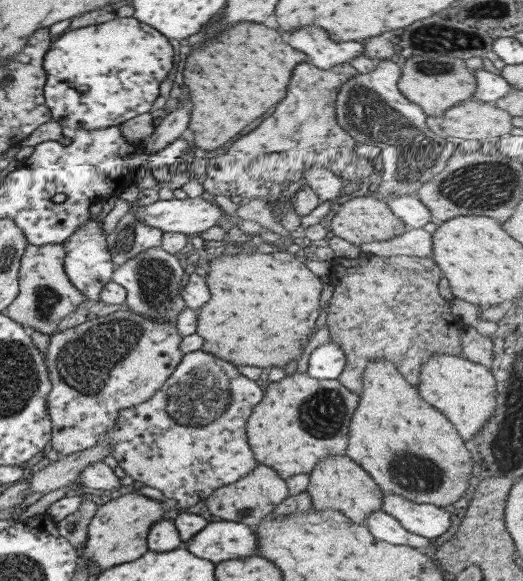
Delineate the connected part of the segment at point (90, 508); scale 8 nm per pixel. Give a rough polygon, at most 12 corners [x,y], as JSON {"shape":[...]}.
{"shape":[[83,494],[78,509],[55,523],[59,536],[75,551],[83,546],[96,509]]}

